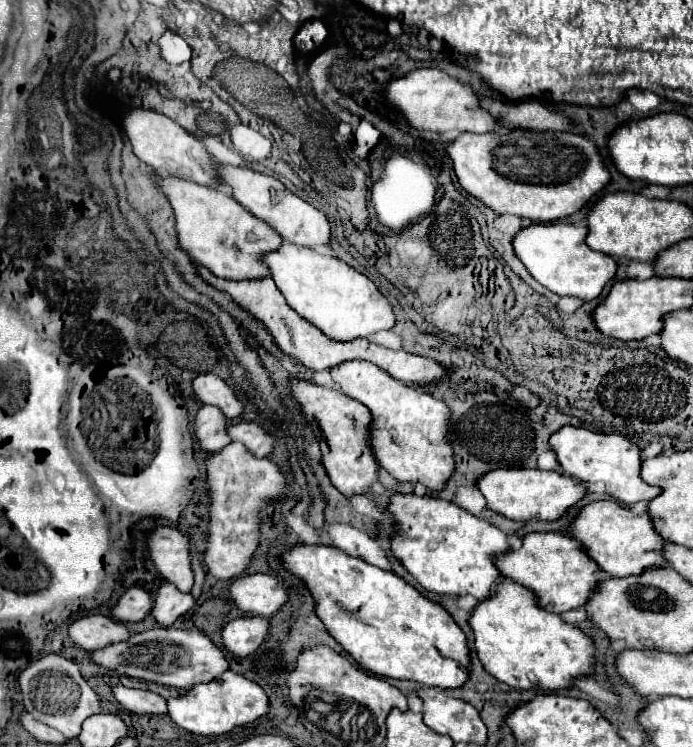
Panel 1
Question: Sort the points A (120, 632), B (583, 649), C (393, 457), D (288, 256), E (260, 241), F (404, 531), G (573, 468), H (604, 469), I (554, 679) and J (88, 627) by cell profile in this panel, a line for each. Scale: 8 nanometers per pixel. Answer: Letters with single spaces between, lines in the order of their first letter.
A J
B I
C
D
E
F
G H

